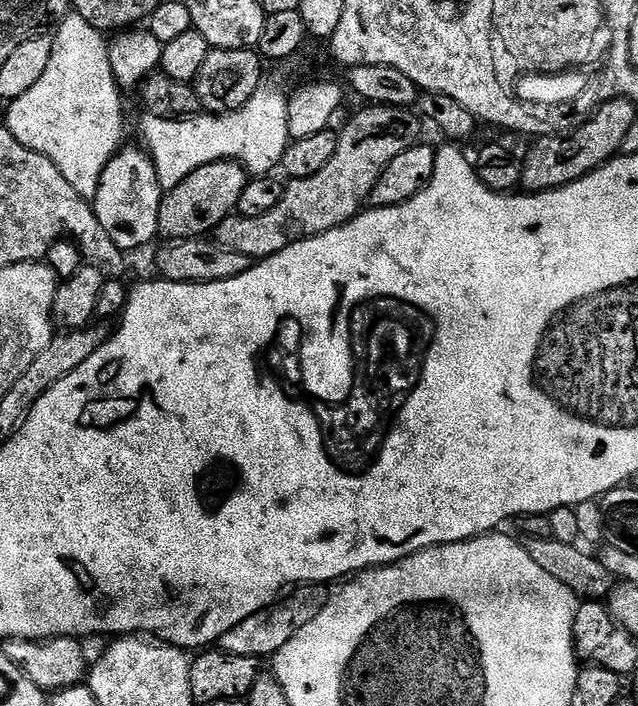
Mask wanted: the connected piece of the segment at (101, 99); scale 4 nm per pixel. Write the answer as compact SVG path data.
M69 14L55 29L46 74L26 94L11 101L6 127L22 146L50 158L80 197L92 202L106 166L125 143L120 95L122 89L110 70L105 33L90 26L86 18Z

